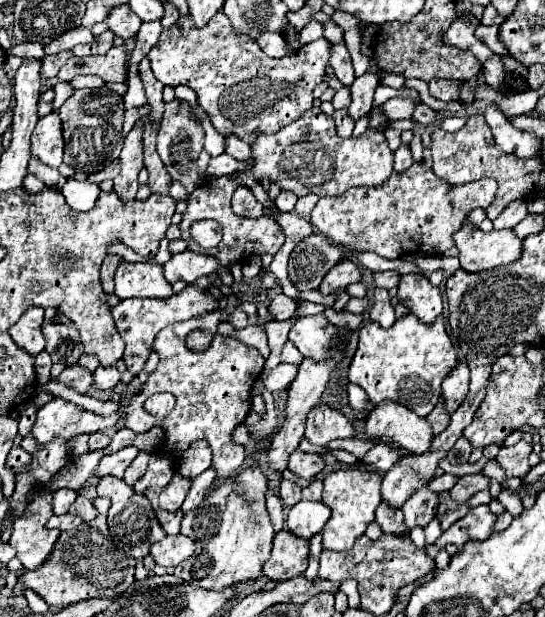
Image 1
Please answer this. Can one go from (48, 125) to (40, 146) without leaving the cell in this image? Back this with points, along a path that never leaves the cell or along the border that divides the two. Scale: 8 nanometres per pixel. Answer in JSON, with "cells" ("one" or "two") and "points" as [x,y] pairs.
{"cells":"one","points":[[47,136]]}

